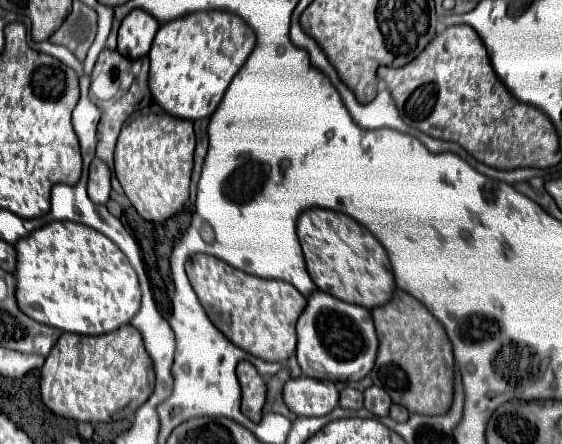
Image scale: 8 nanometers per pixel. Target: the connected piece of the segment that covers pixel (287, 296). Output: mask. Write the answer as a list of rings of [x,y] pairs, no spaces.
[[[201,253],[187,261],[187,275],[201,305],[209,311],[213,323],[229,337],[231,343],[265,361],[285,363],[295,353],[295,323],[307,307],[307,297],[293,285],[247,275],[217,257]]]

